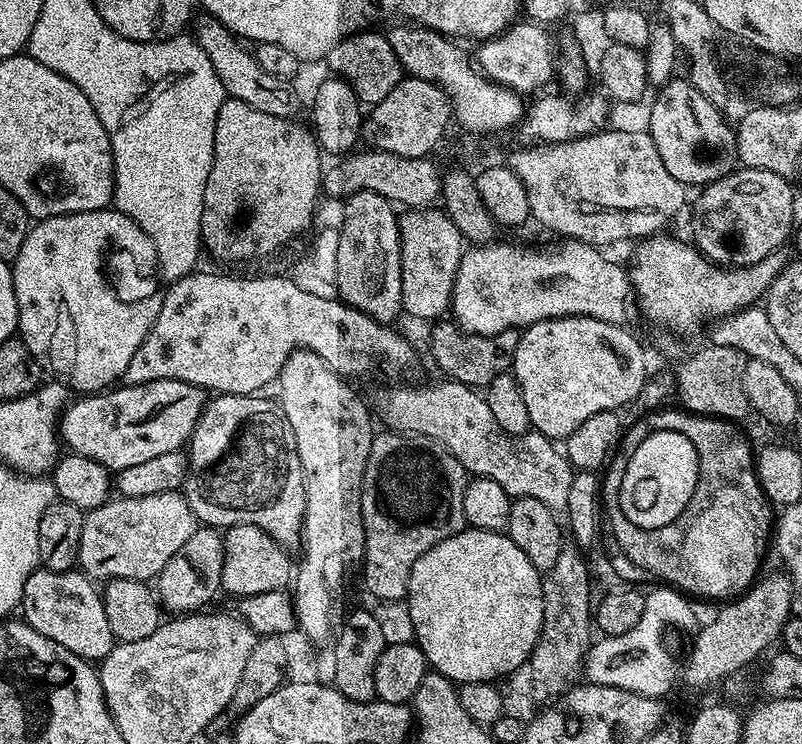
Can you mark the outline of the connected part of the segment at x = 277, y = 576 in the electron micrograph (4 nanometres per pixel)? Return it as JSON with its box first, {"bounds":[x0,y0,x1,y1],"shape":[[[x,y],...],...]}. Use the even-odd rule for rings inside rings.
{"bounds":[221,524,294,598],"shape":[[[236,524],[233,528],[223,533],[224,537],[224,561],[222,562],[221,589],[229,592],[232,598],[253,596],[254,594],[266,594],[270,590],[279,588],[287,589],[294,576],[294,560],[291,560],[289,549],[282,547],[277,540],[266,530],[262,530],[253,524]]]}

